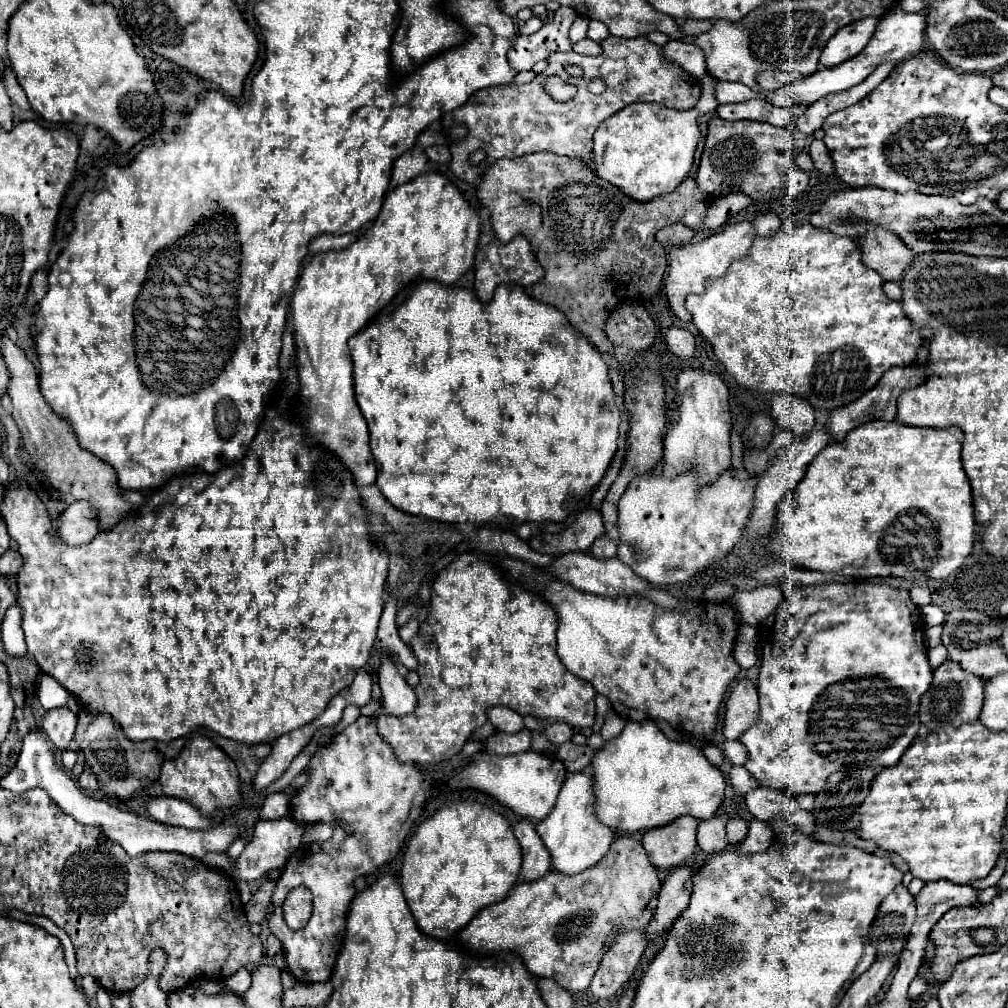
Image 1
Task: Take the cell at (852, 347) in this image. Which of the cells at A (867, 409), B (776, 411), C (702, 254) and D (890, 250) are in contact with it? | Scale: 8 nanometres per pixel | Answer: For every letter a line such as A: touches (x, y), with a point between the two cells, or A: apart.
A: touches (872, 388)
B: touches (797, 394)
C: touches (714, 277)
D: touches (867, 265)

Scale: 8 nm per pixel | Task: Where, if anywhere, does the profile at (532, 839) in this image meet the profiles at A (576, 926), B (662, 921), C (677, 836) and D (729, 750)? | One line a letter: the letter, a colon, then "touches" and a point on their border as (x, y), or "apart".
A: touches (535, 880)
B: apart
C: apart
D: apart

